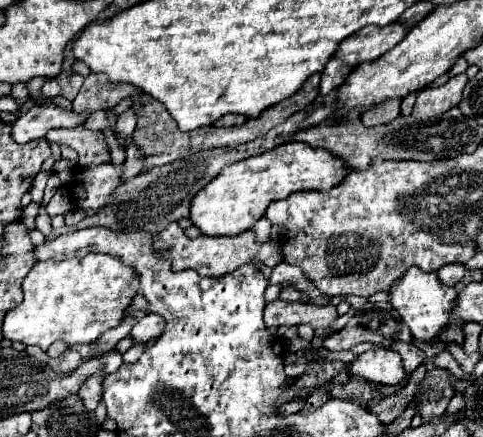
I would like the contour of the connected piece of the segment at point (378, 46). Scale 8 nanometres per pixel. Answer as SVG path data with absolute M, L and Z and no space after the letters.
M399 21L389 23L385 27L379 27L379 25L363 27L361 31L353 33L341 43L337 55L349 61L349 65L357 67L359 63L373 61L381 57L383 53L387 53L389 49L393 49L397 43L405 39L409 29L411 29L409 25L399 23Z

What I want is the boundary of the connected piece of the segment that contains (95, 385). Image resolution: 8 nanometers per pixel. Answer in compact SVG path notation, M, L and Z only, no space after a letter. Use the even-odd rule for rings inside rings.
M105 373L93 375L93 377L89 377L89 379L85 381L85 385L83 385L81 391L79 391L79 397L83 399L83 403L85 403L85 407L87 407L89 411L95 411L95 407L97 407L99 401L101 401L101 385L103 385L103 379L105 379Z

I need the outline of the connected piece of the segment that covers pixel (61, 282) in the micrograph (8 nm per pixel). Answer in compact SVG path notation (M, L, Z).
M87 253L85 257L73 257L67 261L45 261L37 263L29 277L23 281L25 299L21 305L11 309L3 321L3 335L9 341L21 341L25 345L37 345L43 351L49 349L55 341L65 341L69 345L77 343L93 343L101 333L107 329L117 327L123 317L125 309L131 305L133 297L141 293L139 275L133 267L125 265L119 257L105 255L105 253Z

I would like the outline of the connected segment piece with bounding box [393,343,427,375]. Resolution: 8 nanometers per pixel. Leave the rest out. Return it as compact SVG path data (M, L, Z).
M397 343L397 345L393 345L393 349L401 355L407 375L411 375L419 365L423 365L427 361L425 353L415 343Z

